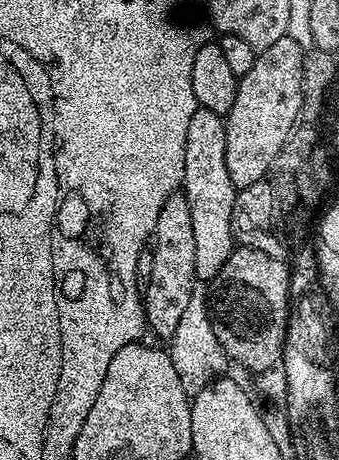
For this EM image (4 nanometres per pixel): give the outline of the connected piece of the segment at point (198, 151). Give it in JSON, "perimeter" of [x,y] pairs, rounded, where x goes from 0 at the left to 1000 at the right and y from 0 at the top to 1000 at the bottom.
{"perimeter":[[[584,233],[569,257],[558,257],[534,415],[558,439],[558,465],[569,474],[569,528],[581,543],[575,598],[590,611],[619,613],[640,587],[664,578],[676,552],[696,537],[681,476],[699,415],[664,361],[664,261],[628,248],[628,239]]]}

